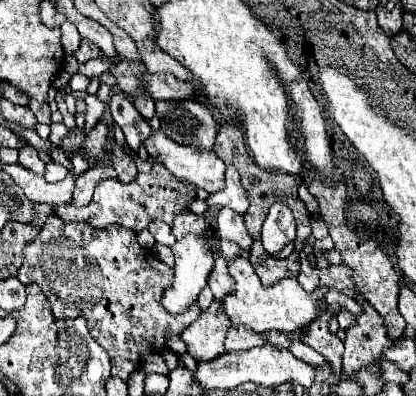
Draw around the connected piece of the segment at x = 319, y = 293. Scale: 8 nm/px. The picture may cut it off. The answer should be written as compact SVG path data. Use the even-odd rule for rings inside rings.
M244 256L230 262L228 268L230 268L232 278L236 280L236 292L232 292L230 296L224 298L222 308L230 316L232 324L242 324L242 326L246 326L246 328L250 328L254 332L270 332L270 330L296 332L298 328L308 326L310 322L314 322L320 316L318 314L318 304L320 302L326 304L324 312L332 312L332 314L338 314L340 310L348 310L350 314L360 316L360 312L362 312L362 308L358 306L358 302L354 298L344 296L344 294L336 292L334 288L318 286L312 294L308 294L300 284L296 284L296 280L290 280L290 278L280 280L274 286L264 288L260 284L260 278L254 272L250 260L244 258Z

